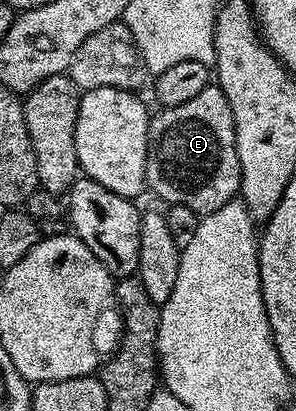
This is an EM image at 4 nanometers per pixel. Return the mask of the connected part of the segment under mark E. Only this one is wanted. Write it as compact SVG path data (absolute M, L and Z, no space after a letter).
M211 83L200 91L200 95L195 95L193 99L188 99L188 103L180 103L180 107L162 107L150 118L148 127L148 155L146 156L146 184L149 192L154 192L156 196L166 205L183 205L199 215L205 215L212 211L220 211L224 203L235 200L239 196L242 187L242 176L240 175L240 155L236 151L236 131L234 130L234 120L232 119L232 107L224 95L224 91L217 85Z

